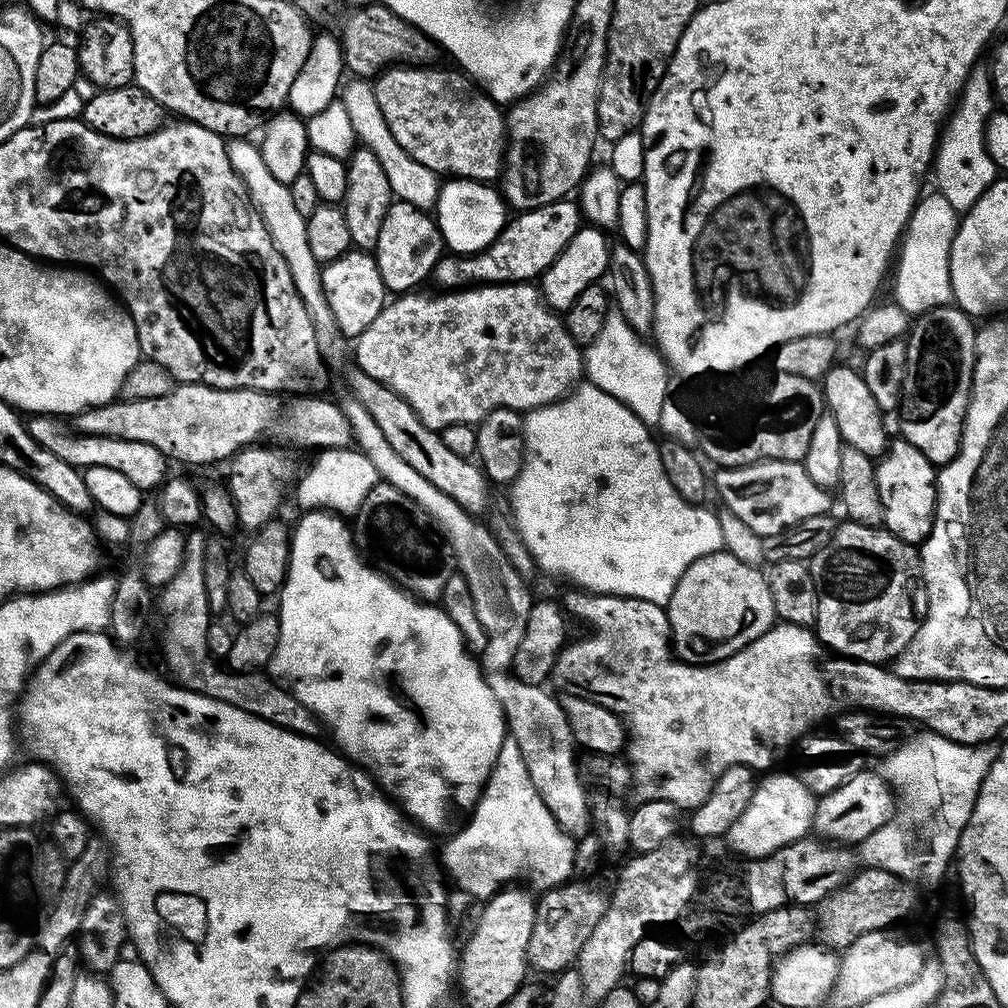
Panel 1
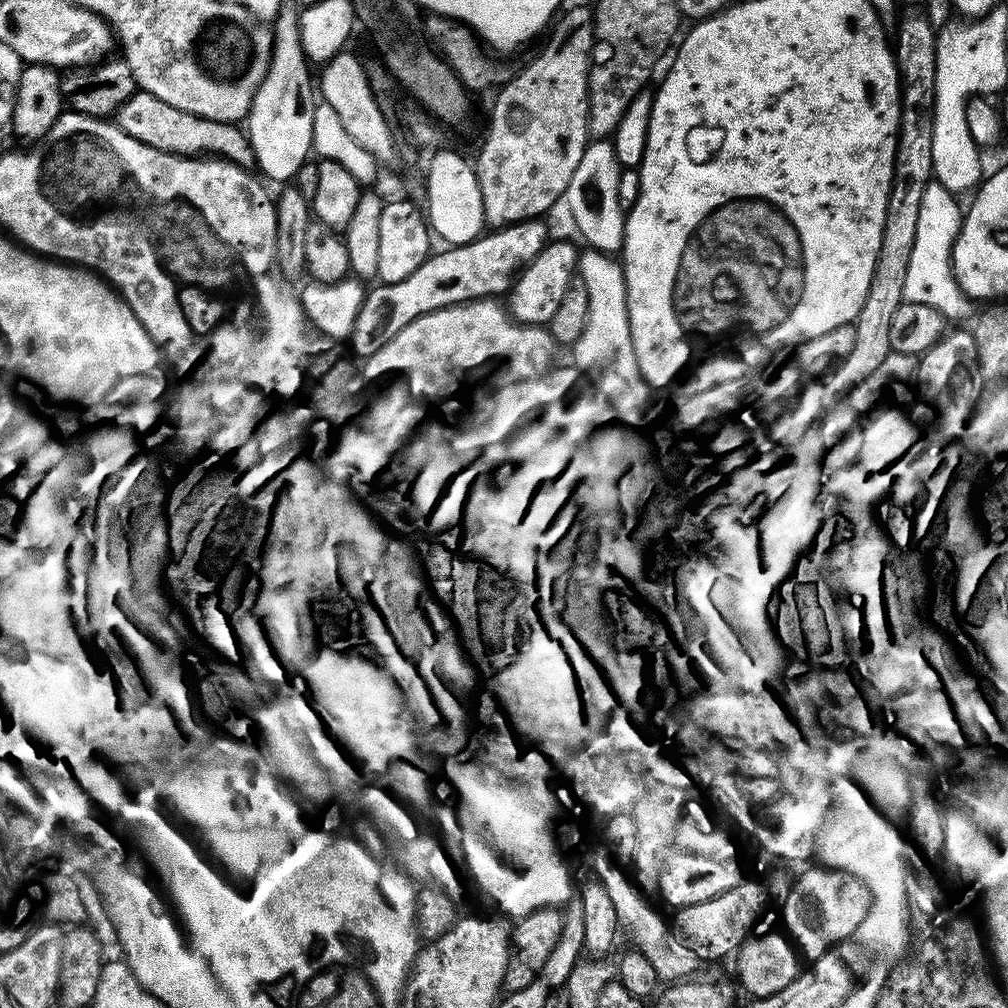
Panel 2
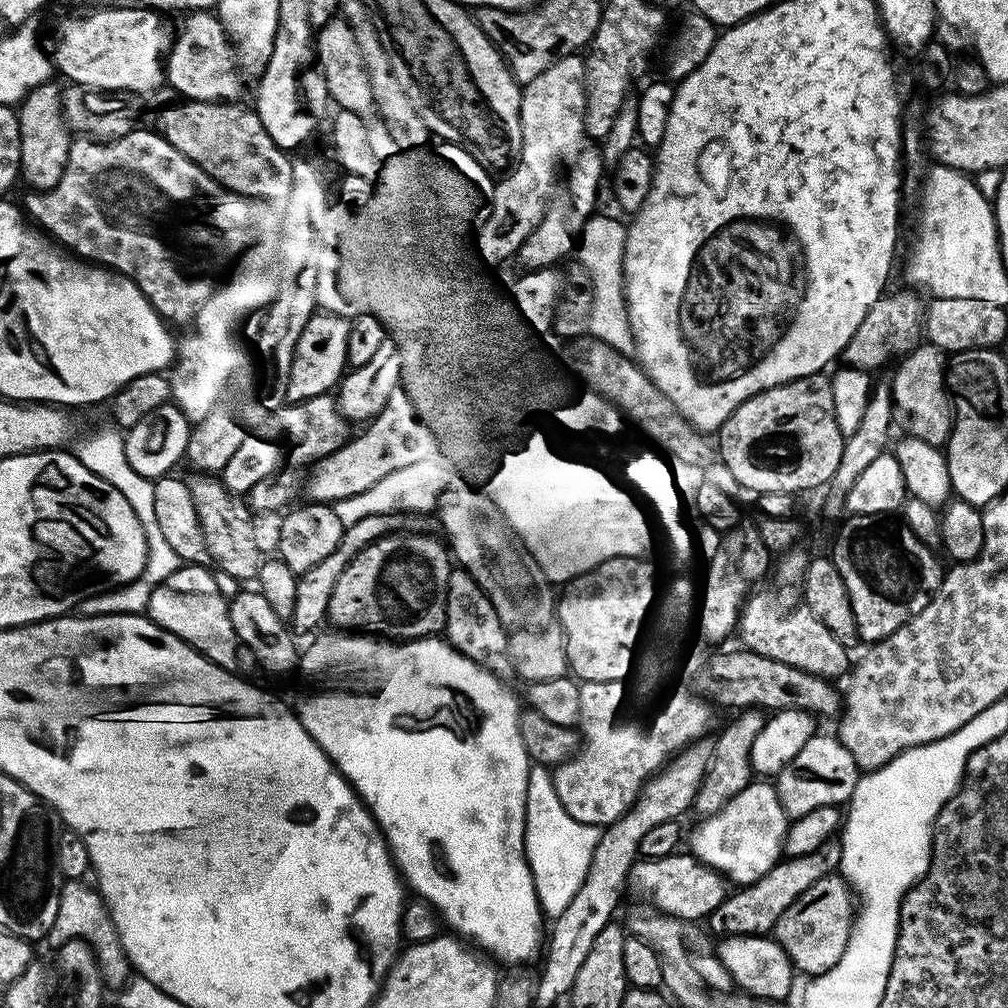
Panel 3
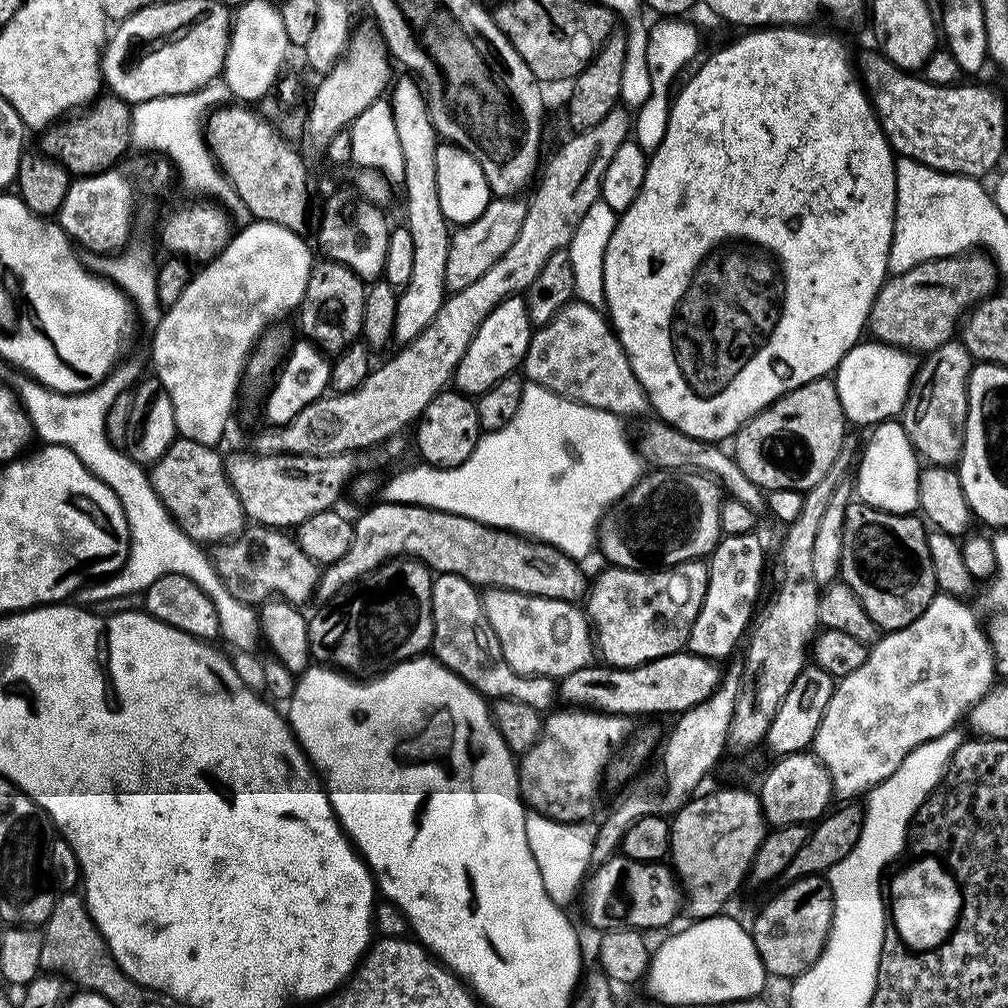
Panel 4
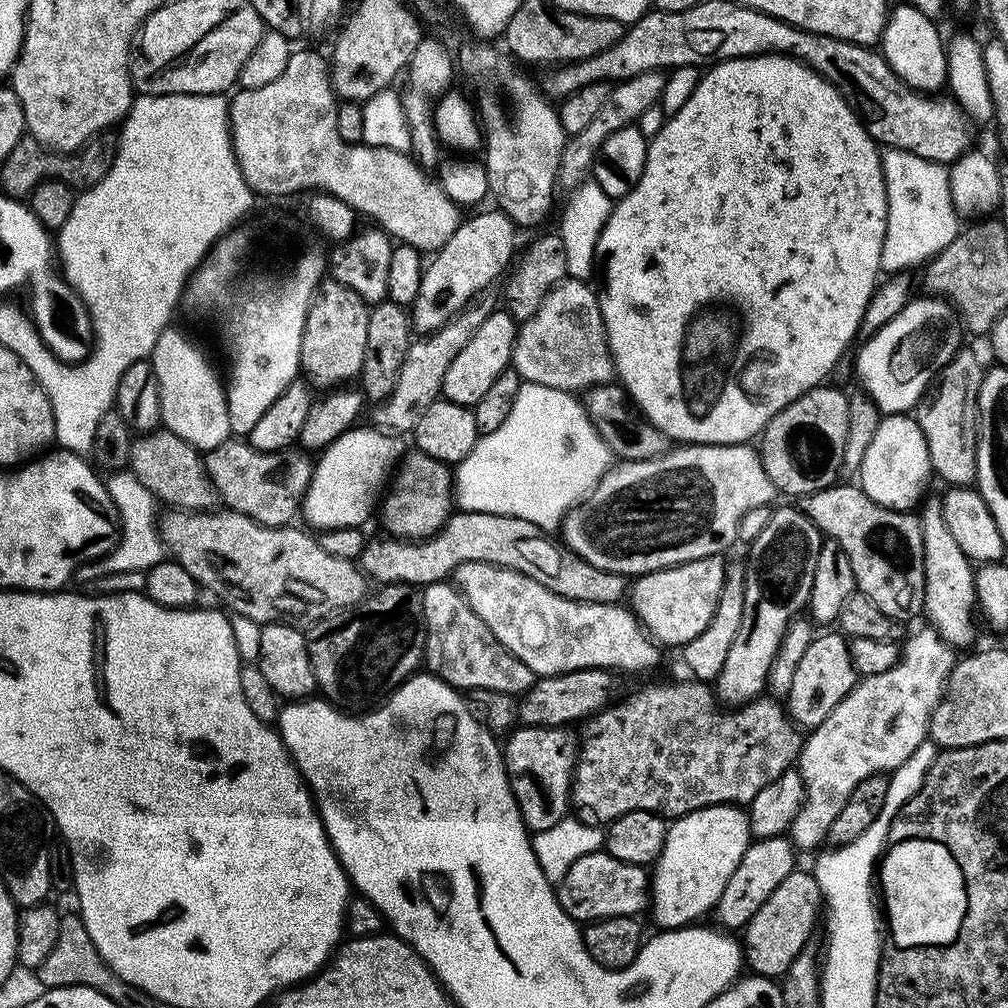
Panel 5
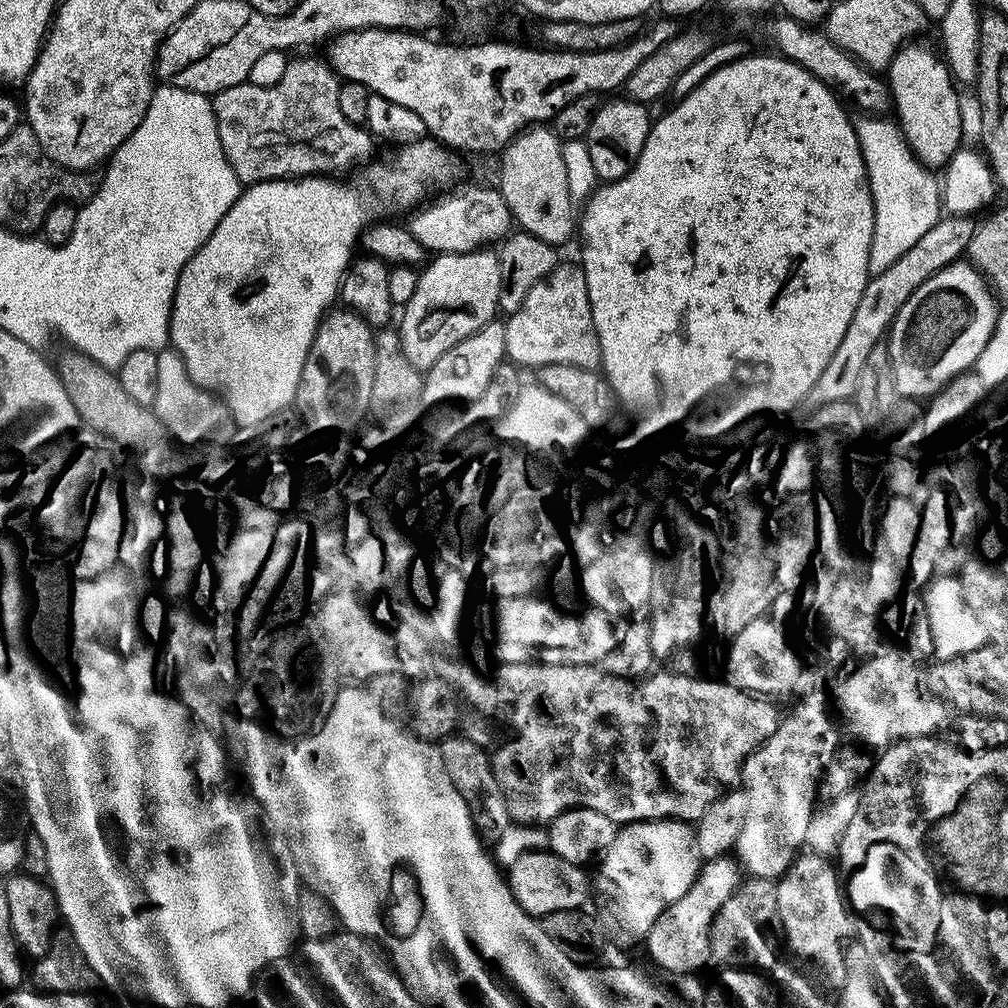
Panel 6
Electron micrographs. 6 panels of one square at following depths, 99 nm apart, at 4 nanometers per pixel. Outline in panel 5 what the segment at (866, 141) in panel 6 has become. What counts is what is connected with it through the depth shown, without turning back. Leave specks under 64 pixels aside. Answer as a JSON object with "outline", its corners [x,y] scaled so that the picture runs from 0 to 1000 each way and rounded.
{"outline":[[[877,147],[873,164],[879,181],[879,236],[875,240],[875,256],[873,269],[877,272],[893,272],[907,262],[920,260],[930,254],[935,247],[942,244],[948,231],[953,229],[954,222],[950,217],[947,206],[943,200],[943,183],[940,180],[941,168],[935,163],[928,163],[919,157],[911,157],[911,153],[891,149],[890,147]]]}

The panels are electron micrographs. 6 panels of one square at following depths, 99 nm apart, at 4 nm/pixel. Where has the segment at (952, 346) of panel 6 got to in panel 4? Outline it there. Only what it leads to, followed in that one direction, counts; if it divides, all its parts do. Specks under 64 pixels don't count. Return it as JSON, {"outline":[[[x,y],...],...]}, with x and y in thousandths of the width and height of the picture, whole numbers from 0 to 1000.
{"outline":[[[850,339],[829,364],[827,376],[835,399],[837,416],[842,422],[868,423],[892,414],[901,398],[901,389],[909,373],[911,357],[904,348],[885,341]]]}

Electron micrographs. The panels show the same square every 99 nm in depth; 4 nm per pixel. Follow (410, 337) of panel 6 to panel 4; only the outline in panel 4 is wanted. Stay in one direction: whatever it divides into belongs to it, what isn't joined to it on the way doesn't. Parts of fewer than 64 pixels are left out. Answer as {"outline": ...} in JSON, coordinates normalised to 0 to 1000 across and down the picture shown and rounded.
{"outline":[[[488,196],[481,210],[472,219],[453,225],[447,231],[441,268],[442,286],[445,291],[474,280],[474,276],[478,276],[478,272],[482,272],[482,268],[486,268],[490,260],[497,258],[502,248],[506,248],[506,244],[510,244],[510,238],[518,228],[524,208],[524,202],[518,198]]]}

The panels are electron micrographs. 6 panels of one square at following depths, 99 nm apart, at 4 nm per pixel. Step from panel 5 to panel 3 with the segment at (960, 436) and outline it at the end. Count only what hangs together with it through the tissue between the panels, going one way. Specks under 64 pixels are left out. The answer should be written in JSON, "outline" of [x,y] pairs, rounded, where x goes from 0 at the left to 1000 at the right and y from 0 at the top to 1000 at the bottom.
{"outline":[[[920,339],[905,346],[892,358],[885,373],[883,401],[887,406],[887,417],[898,425],[900,432],[926,442],[939,438],[946,420],[946,401],[942,396],[938,376],[938,351],[934,345]]]}

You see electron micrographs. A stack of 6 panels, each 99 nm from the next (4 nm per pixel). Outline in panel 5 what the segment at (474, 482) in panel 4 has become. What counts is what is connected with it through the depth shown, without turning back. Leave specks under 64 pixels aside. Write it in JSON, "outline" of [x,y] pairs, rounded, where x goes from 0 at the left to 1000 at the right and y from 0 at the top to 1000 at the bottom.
{"outline":[[[520,379],[510,395],[510,403],[502,419],[498,419],[490,431],[482,431],[473,437],[470,446],[466,446],[464,453],[457,456],[451,465],[450,476],[454,481],[457,505],[513,512],[522,514],[522,518],[530,518],[535,524],[552,526],[560,509],[587,487],[604,463],[604,446],[574,396],[557,386]]]}

